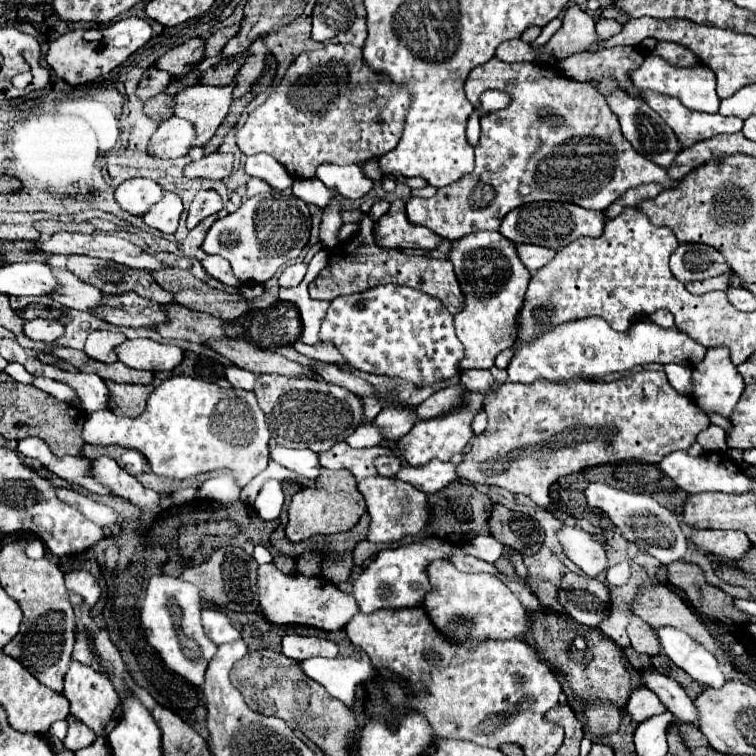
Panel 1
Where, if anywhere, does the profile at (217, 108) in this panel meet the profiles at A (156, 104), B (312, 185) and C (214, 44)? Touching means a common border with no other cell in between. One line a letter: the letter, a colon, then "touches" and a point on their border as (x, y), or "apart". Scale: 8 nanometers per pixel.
A: touches (173, 105)
B: apart
C: apart

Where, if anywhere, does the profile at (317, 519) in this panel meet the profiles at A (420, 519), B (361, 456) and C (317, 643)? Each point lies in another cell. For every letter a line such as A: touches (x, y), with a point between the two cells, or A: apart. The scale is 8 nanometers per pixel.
A: touches (363, 497)
B: touches (341, 468)
C: apart

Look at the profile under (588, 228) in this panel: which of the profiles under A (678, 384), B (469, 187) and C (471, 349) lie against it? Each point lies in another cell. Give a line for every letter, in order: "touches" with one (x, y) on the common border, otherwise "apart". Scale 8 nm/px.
A: apart
B: touches (573, 203)
C: touches (506, 237)

